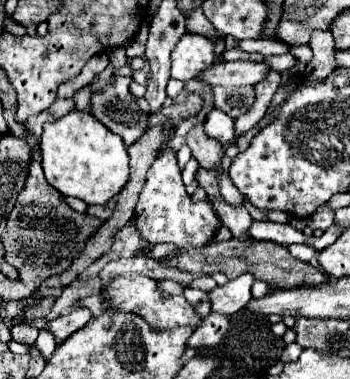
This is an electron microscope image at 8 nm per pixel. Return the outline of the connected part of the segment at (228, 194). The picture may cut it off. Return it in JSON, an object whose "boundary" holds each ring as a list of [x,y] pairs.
{"boundary":[[[220,171],[220,181],[222,181],[222,197],[226,197],[226,201],[230,201],[232,205],[242,205],[244,195],[234,187],[234,183],[230,181],[230,177],[226,177],[224,171]]]}

